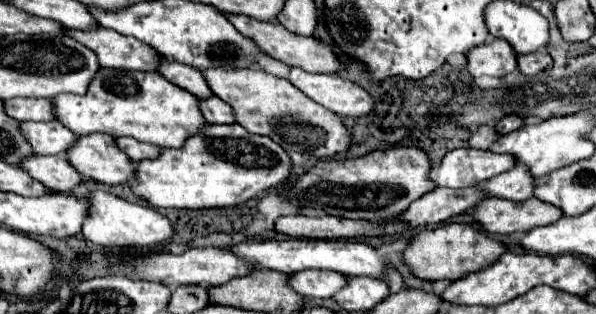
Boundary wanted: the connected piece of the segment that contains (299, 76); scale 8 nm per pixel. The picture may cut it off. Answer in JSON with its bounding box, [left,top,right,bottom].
[286,68,374,118]

